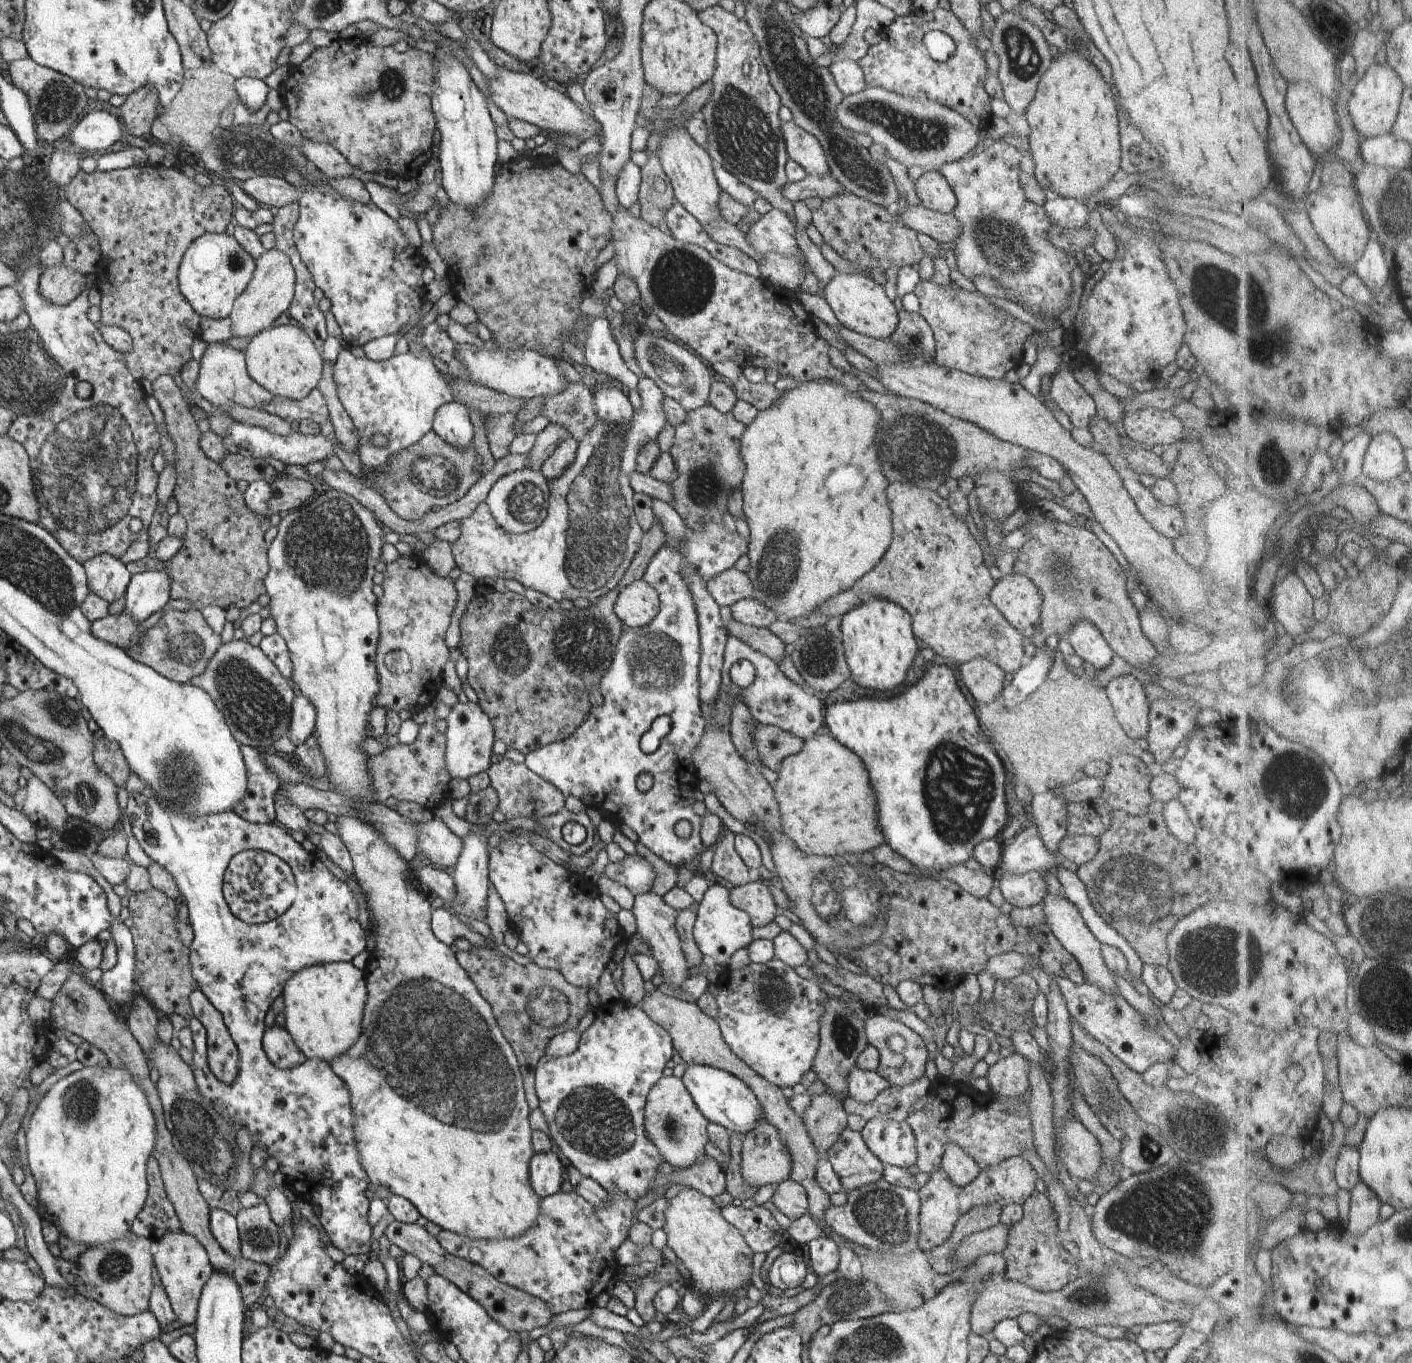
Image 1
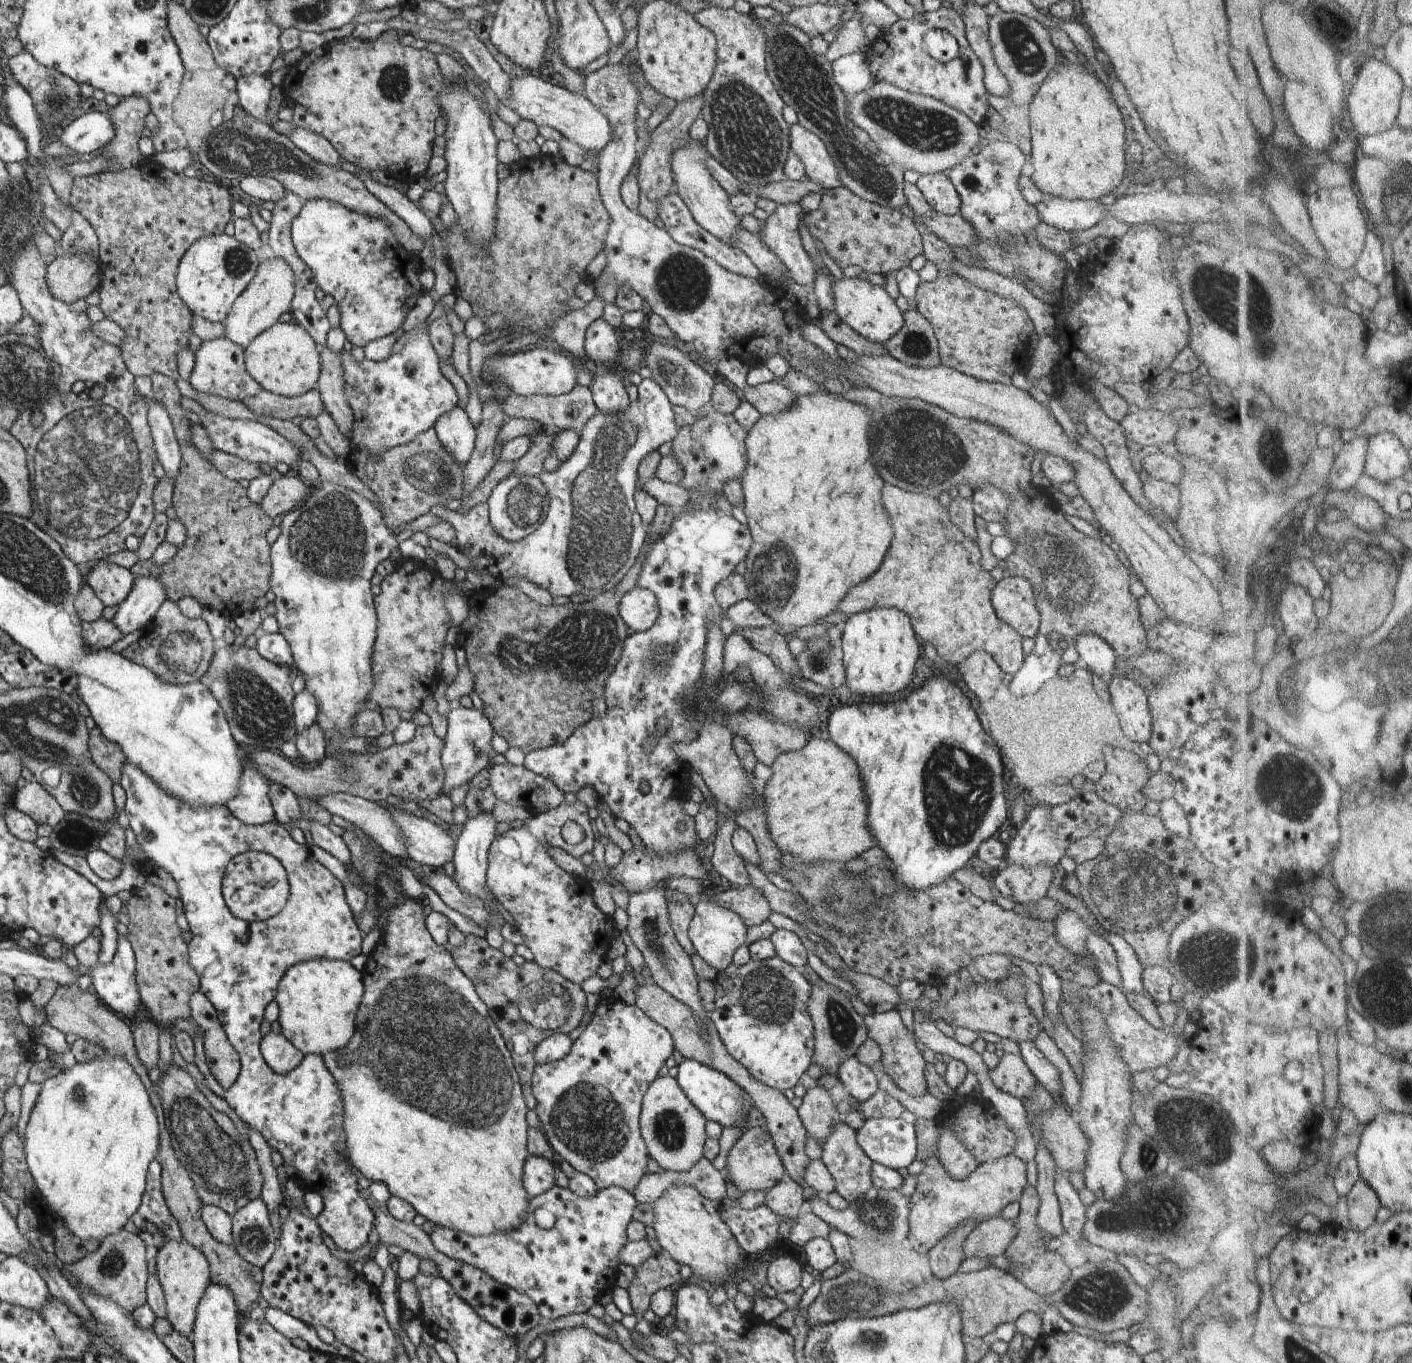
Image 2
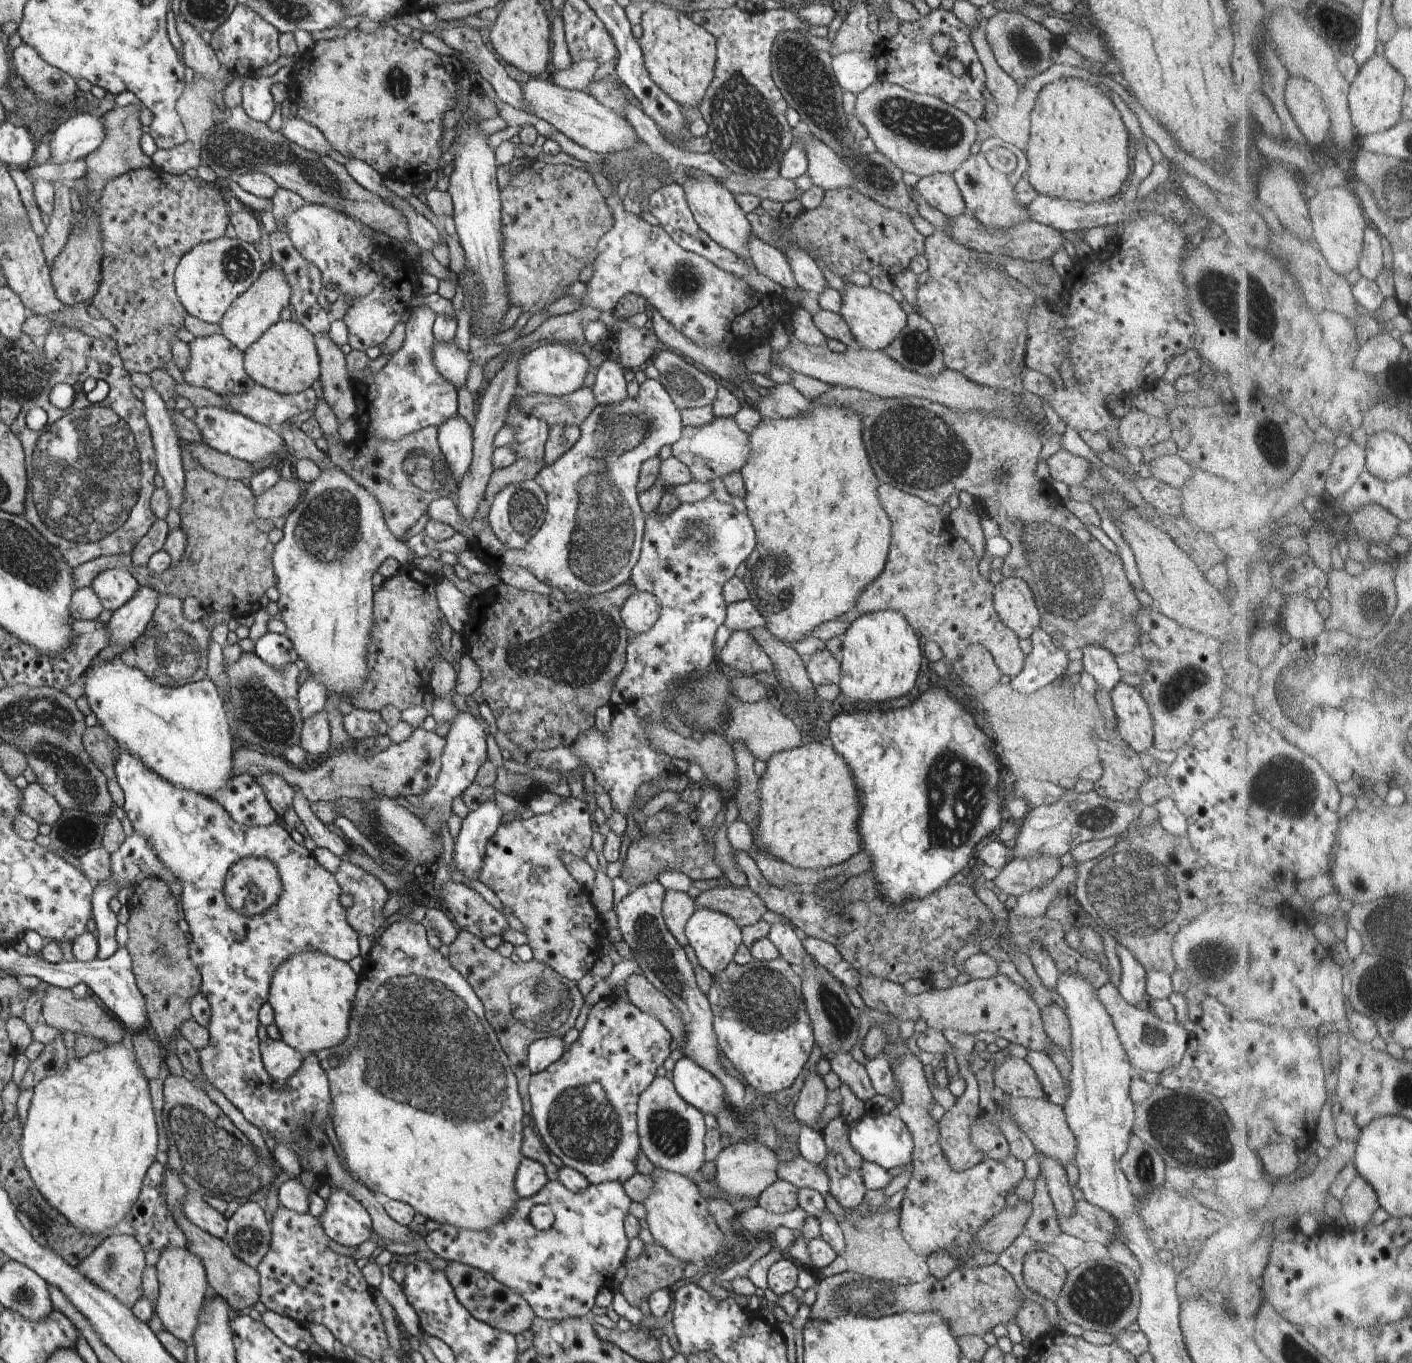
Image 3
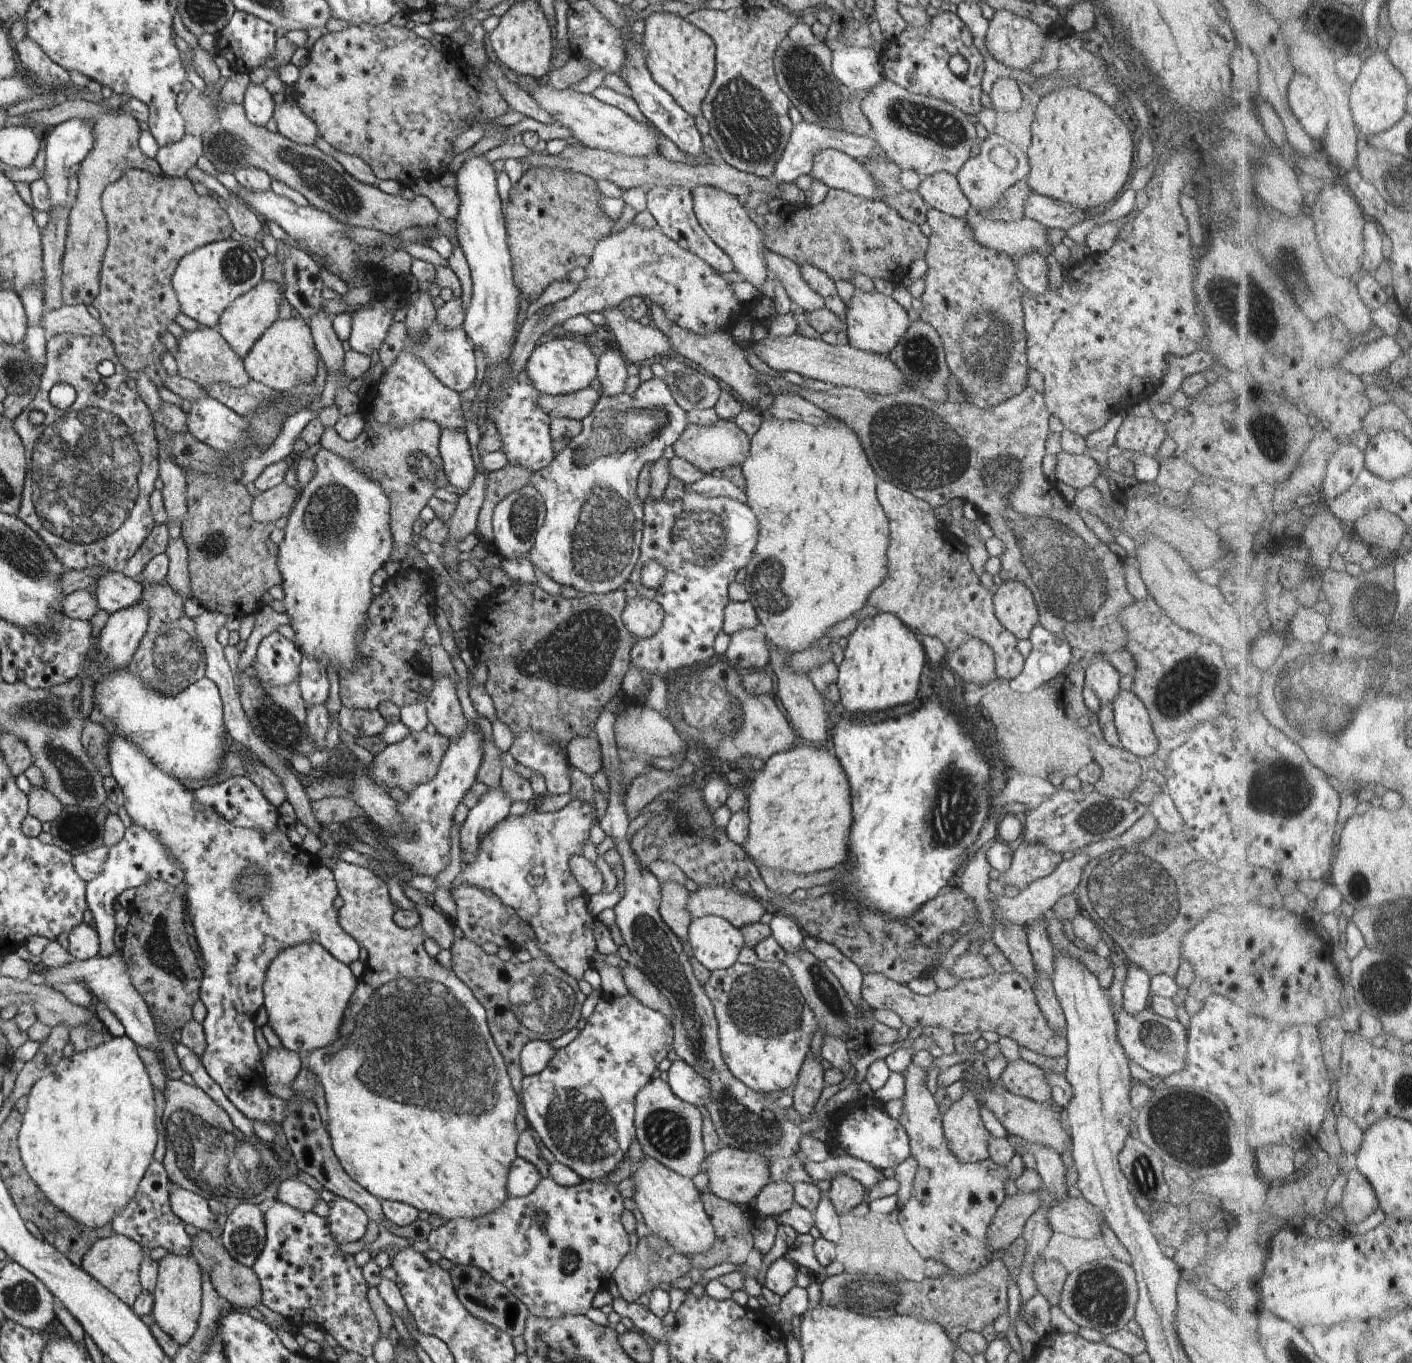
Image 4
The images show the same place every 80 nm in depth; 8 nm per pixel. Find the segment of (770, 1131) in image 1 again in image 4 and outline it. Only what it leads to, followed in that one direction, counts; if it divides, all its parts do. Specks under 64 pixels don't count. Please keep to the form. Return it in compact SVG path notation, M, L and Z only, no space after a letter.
M722 1146L714 1154L707 1156L703 1165L709 1176L708 1190L720 1199L746 1207L760 1193L760 1190L771 1182L770 1172L768 1172L769 1162L758 1152Z

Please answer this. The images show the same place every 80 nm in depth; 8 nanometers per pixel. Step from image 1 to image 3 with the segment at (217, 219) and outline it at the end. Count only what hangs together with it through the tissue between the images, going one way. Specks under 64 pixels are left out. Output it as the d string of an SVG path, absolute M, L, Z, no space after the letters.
M155 167L135 169L112 178L100 195L98 220L104 242L101 264L101 282L92 305L110 320L116 328L112 339L118 344L123 366L128 373L149 374L152 370L165 369L172 359L170 346L178 339L178 330L184 328L187 310L176 296L174 278L176 266L182 256L191 253L194 246L224 237L228 226L228 208L222 192L213 184L198 184L188 174L163 174Z

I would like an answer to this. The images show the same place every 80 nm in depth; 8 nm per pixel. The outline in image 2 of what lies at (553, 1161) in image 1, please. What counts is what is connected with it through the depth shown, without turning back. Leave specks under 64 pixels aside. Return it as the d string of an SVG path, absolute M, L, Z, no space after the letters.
M529 1156L524 1162L524 1168L522 1172L522 1186L524 1190L528 1192L528 1196L535 1197L547 1190L550 1190L554 1186L554 1180L556 1180L556 1170L554 1165L548 1158L538 1158L537 1156Z

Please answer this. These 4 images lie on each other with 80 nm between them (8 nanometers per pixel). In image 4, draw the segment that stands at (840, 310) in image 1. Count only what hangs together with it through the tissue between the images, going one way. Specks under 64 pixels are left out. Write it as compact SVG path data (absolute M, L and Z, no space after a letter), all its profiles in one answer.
M856 289L850 306L846 310L847 336L845 342L864 352L872 354L890 354L890 350L898 344L898 340L910 328L910 318L907 312L890 296L880 294L878 291L866 294Z

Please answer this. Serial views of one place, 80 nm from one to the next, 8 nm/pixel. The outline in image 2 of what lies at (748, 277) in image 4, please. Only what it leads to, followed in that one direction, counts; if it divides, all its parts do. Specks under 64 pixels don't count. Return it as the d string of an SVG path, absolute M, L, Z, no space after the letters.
M693 139L688 142L689 147L678 148L671 152L670 169L674 186L677 188L680 198L684 200L686 206L690 210L692 217L706 232L710 232L716 236L720 242L732 245L732 236L736 234L736 230L740 228L740 218L735 214L732 204L730 204L731 195L720 186L720 184L712 177L706 168L706 158L709 158L704 146L696 144Z

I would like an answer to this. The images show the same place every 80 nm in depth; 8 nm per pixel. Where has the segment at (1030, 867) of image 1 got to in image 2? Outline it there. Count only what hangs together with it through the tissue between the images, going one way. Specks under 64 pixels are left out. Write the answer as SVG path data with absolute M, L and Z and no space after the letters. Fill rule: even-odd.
M1095 792L1071 799L1067 803L1055 804L1048 810L1041 805L1030 804L1028 819L1018 827L1010 843L1006 846L1006 861L1016 866L1054 866L1059 869L1059 861L1065 856L1066 849L1072 841L1093 835L1090 825L1085 820L1096 820L1096 836L1106 838L1115 829L1116 822L1124 813L1118 807L1103 801ZM1056 818L1056 821L1054 820Z

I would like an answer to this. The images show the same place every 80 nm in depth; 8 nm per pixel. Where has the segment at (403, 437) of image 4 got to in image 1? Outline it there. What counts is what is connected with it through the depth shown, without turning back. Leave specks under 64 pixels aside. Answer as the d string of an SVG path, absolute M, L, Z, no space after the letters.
M430 430L416 444L396 454L387 469L372 470L364 477L384 497L392 512L401 519L412 522L422 518L434 506L446 507L464 498L484 473L481 461L472 443L468 450L458 450Z

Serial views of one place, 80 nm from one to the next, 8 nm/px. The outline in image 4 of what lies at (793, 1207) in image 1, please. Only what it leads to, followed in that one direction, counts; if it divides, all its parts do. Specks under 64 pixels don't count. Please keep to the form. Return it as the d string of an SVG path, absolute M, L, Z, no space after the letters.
M771 1181L756 1196L755 1208L762 1218L768 1215L775 1217L787 1212L794 1203L792 1185L788 1182Z

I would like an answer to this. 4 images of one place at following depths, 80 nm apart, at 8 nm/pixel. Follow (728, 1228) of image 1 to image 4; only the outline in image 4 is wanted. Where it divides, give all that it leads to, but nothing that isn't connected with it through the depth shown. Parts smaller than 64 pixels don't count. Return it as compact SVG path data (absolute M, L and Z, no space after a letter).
M645 1156L644 1160L633 1166L636 1166L637 1171L630 1176L635 1184L632 1199L638 1204L649 1231L660 1234L660 1238L674 1246L678 1254L706 1252L714 1244L715 1228L694 1182L669 1170L650 1156Z

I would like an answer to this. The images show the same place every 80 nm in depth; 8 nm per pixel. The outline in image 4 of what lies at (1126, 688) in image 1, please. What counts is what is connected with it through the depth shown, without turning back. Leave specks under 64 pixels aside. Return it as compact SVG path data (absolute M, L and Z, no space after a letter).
M1120 689L1114 698L1113 706L1120 747L1137 757L1162 754L1148 710L1142 700L1136 698L1136 694Z

